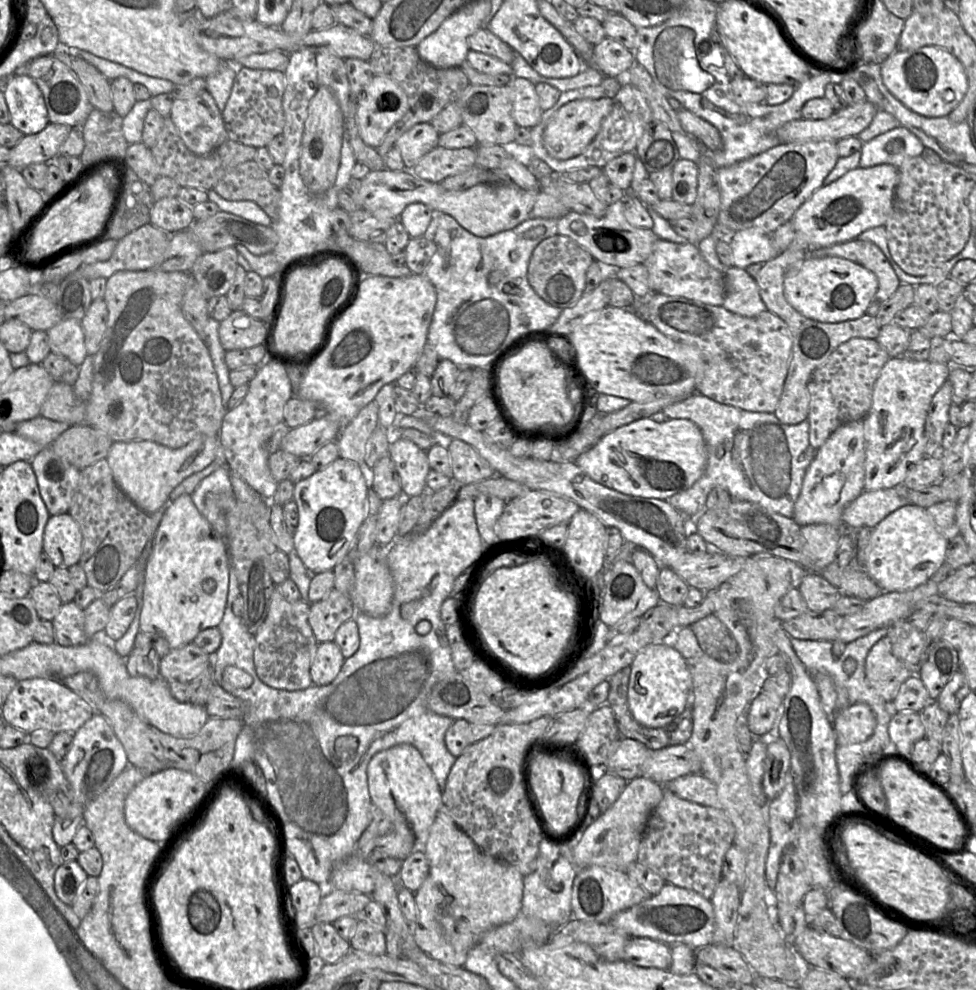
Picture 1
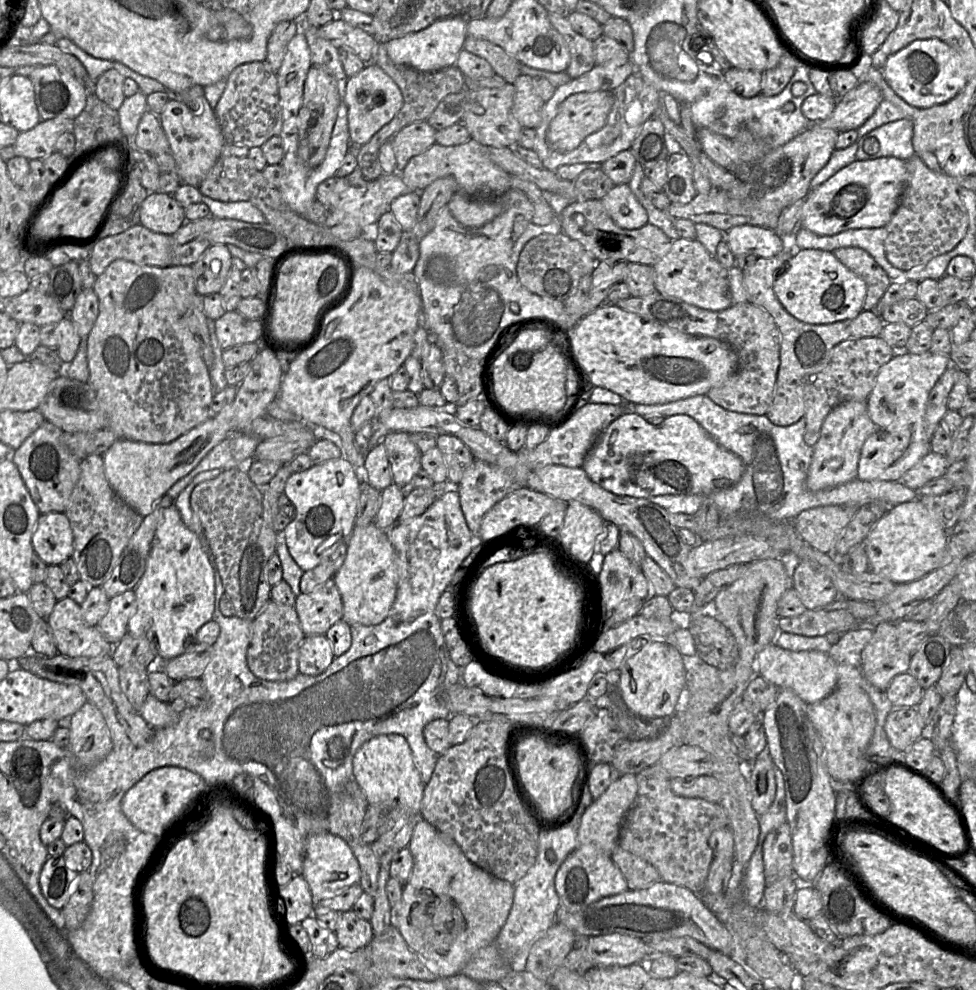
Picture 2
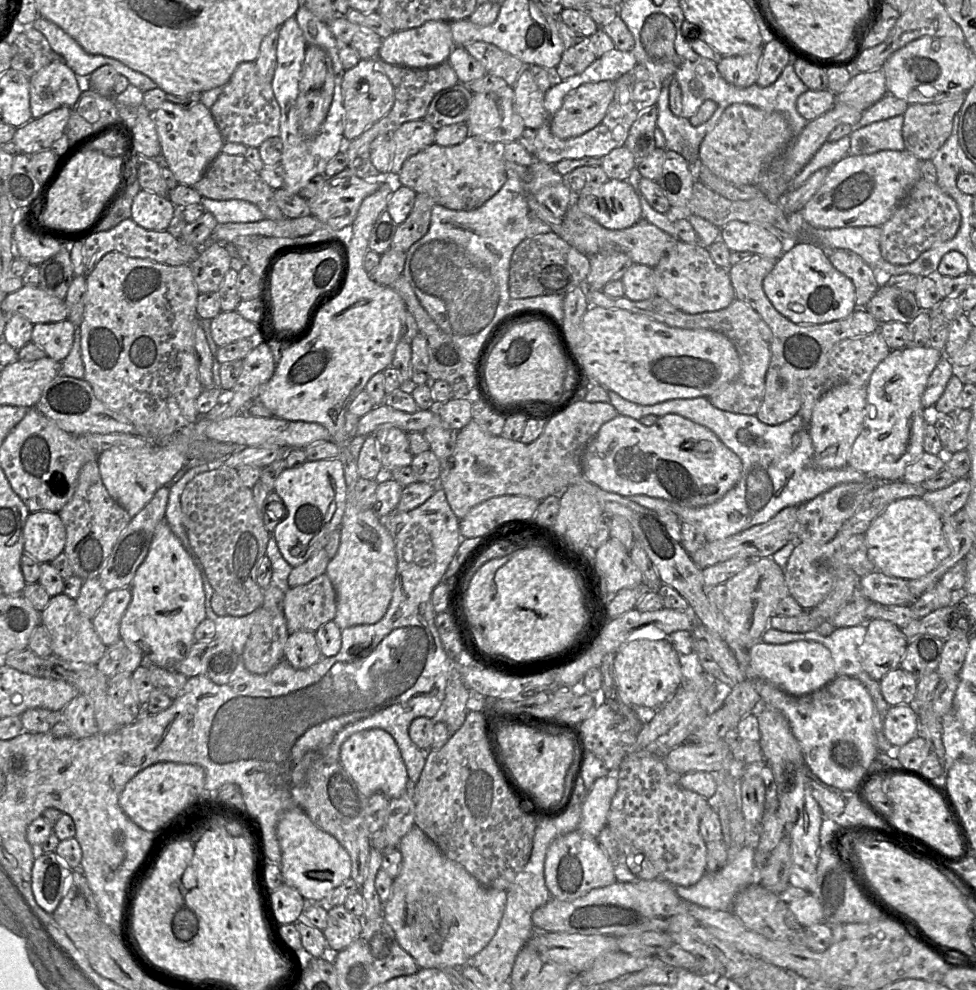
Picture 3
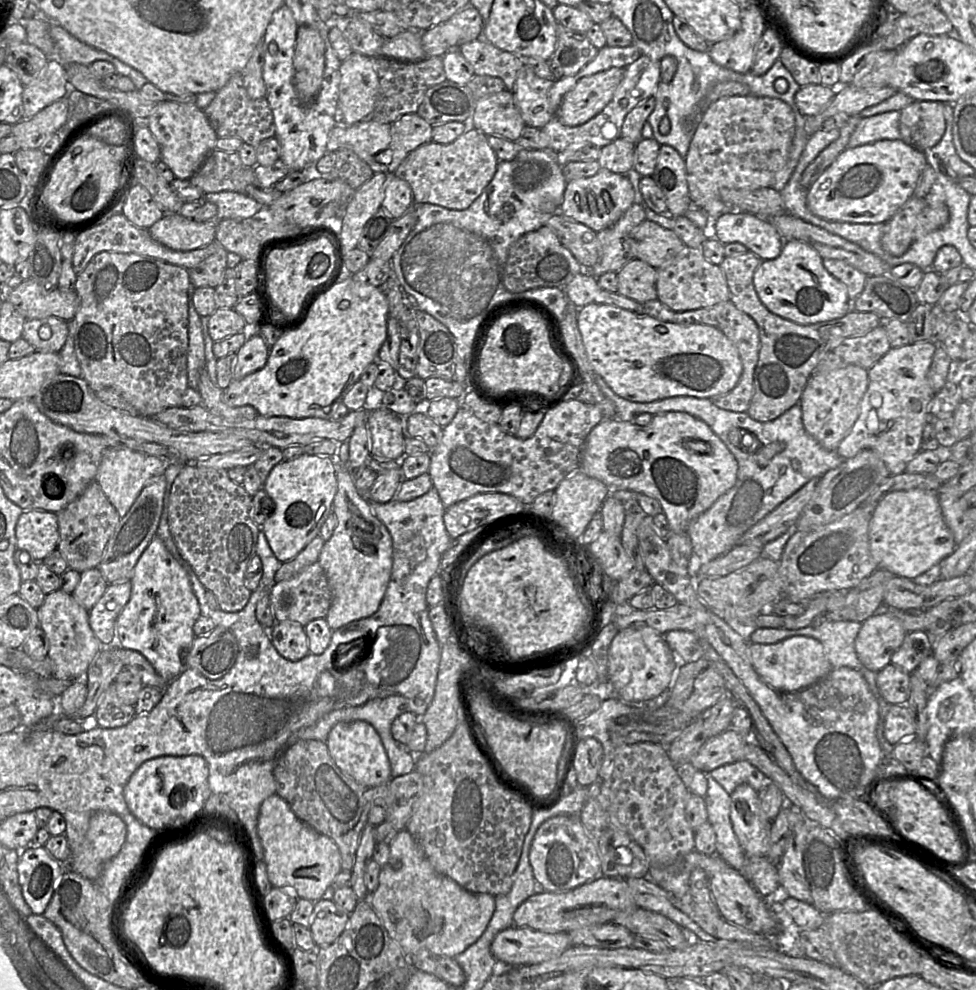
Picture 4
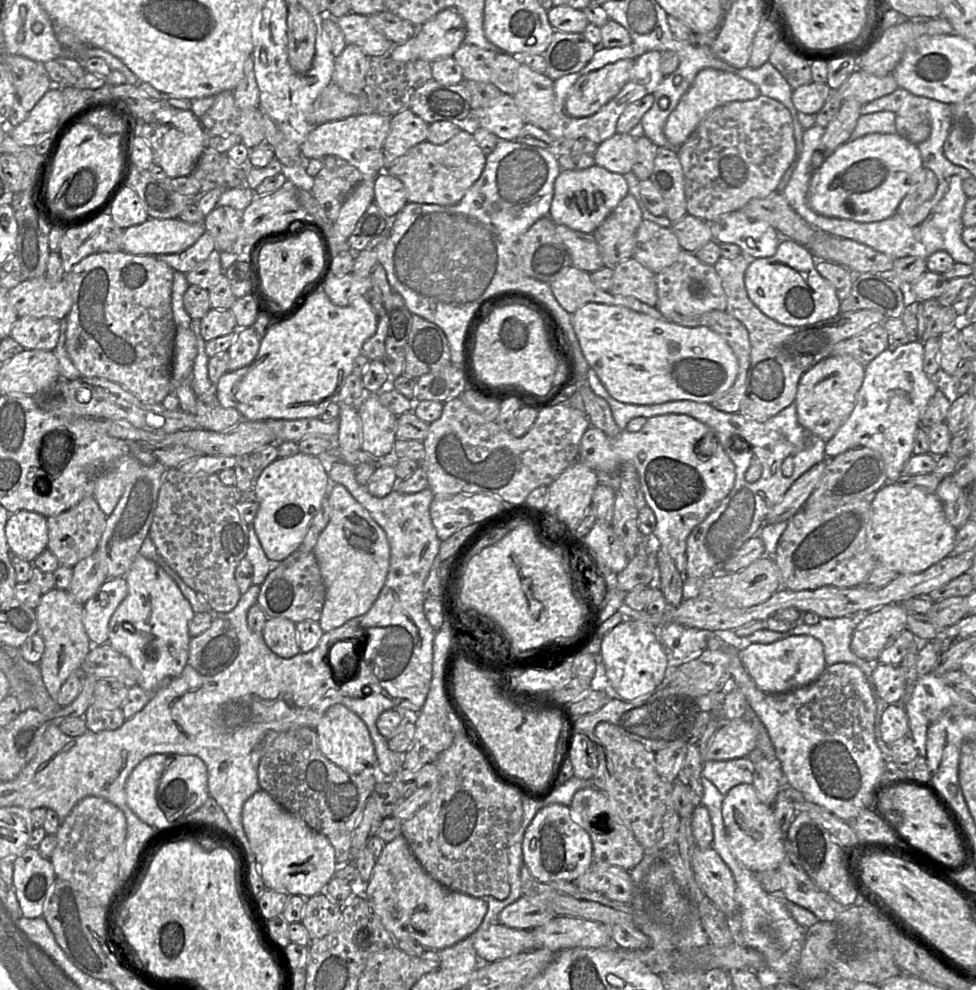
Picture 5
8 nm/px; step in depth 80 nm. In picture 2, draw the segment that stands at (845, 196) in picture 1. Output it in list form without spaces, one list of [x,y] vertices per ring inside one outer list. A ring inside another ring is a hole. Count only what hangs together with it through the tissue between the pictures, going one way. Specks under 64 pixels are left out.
[[[896,157],[855,160],[817,188],[811,189],[804,201],[800,226],[818,235],[834,235],[850,229],[885,227],[899,205],[907,178],[907,161]]]

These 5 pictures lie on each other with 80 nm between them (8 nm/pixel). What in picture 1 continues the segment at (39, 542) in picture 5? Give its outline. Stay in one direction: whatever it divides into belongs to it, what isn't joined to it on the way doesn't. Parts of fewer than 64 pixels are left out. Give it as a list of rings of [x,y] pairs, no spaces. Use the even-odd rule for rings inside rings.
[[[69,513],[50,515],[44,529],[43,554],[56,568],[78,564],[82,553],[82,533]]]

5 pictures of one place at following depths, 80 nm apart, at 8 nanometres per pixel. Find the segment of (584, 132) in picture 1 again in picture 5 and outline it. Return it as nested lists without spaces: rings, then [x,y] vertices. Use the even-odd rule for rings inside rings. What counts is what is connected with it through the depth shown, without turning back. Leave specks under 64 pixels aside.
[[[623,59],[581,75],[566,97],[565,113],[583,118],[598,112],[627,83],[633,65],[634,60]]]

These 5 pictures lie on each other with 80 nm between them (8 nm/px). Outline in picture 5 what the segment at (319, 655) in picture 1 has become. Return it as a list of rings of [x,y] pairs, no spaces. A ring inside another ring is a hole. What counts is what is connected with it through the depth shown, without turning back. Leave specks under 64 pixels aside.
[[[268,618],[261,635],[276,655],[291,658],[301,653],[297,642],[296,624],[285,618]]]

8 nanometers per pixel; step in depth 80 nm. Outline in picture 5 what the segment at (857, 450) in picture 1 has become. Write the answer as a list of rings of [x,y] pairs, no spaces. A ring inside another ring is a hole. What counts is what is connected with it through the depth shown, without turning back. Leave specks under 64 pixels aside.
[[[835,355],[807,370],[799,380],[794,401],[800,425],[825,442],[830,440],[853,411],[864,373],[865,366],[854,358]]]

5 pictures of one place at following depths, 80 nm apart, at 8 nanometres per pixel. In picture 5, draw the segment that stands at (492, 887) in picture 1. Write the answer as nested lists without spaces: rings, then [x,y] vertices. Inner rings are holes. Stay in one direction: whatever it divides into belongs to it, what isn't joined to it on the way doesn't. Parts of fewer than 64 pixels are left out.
[[[401,834],[386,843],[376,859],[365,900],[395,941],[407,938],[419,942],[426,950],[441,950],[471,936],[480,927],[487,902],[452,891],[432,878],[412,853]]]

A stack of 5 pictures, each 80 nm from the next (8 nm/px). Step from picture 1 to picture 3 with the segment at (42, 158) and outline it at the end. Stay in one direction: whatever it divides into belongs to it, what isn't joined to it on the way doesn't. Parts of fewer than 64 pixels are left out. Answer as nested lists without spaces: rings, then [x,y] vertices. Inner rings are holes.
[[[60,107],[40,118],[33,118],[27,124],[16,129],[12,142],[18,148],[19,153],[34,154],[50,150],[54,142],[64,134],[71,115],[70,107]]]

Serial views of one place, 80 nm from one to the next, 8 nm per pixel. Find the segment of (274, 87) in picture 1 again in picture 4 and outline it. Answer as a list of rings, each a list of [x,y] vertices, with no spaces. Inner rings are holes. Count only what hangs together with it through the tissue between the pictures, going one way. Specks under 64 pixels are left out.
[[[242,73],[231,77],[227,84],[216,92],[214,100],[204,109],[218,138],[237,137],[256,147],[260,142],[275,137],[276,127],[269,103],[265,98],[252,99],[244,86]]]

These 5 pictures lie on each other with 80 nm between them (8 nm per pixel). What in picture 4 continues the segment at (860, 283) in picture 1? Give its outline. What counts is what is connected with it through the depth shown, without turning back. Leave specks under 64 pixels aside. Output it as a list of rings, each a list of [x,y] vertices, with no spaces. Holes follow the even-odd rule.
[[[797,240],[784,241],[778,257],[760,263],[754,272],[753,284],[770,312],[798,324],[835,320],[851,310],[846,285],[825,269],[817,250]]]

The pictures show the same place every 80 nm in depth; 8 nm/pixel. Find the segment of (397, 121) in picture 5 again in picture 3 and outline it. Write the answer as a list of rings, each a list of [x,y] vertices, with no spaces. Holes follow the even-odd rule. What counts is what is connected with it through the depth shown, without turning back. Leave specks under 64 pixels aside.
[[[424,118],[403,123],[391,133],[394,152],[390,172],[398,174],[410,156],[434,143],[435,129]]]

